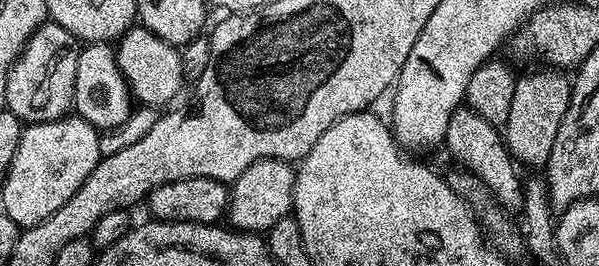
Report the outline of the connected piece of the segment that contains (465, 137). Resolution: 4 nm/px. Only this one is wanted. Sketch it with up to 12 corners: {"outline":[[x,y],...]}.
{"outline":[[477,111],[449,119],[448,151],[509,211],[525,185],[504,134]]}

